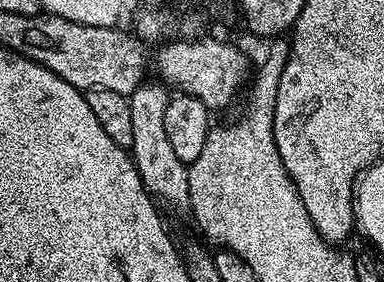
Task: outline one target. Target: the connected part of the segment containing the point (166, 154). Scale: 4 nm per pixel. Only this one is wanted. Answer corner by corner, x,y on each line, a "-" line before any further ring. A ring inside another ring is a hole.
140,85
129,96
129,114
133,117
133,145
129,154
151,196
160,204
168,203
171,207
186,208
191,202
187,180
188,164
183,163
181,157
177,157
177,153
173,153
173,148
169,146
169,137
165,133
165,109
169,91
166,86
158,86

